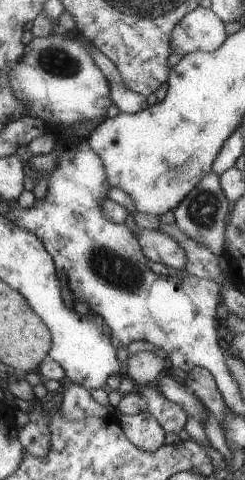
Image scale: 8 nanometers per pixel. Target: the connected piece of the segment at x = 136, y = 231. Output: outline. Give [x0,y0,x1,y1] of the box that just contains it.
[122,211,186,270]

